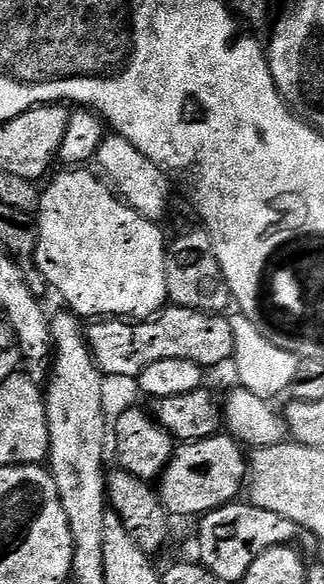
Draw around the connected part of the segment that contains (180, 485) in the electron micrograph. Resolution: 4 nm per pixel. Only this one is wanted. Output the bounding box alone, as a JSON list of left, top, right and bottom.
[156,434,248,518]

